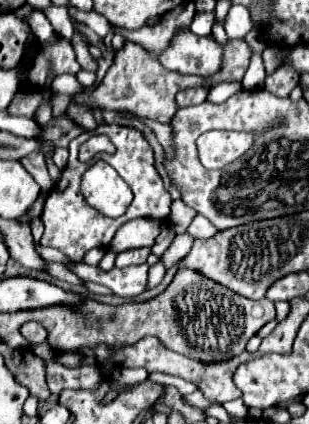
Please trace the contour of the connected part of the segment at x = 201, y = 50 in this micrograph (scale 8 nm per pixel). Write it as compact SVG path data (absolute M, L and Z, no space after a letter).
M177 28L159 62L179 74L211 78L223 66L223 46L213 36L197 36L189 28Z

